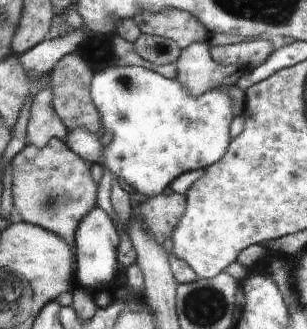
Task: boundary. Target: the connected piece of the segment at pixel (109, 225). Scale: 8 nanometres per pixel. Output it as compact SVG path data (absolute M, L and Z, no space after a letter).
M94 207L86 217L82 217L81 224L78 225L77 236L74 239L77 246L76 287L84 287L93 294L100 292L98 288L104 287L104 285L113 287L114 279L116 279L120 267L117 259L119 242L119 235L112 220L100 207Z

